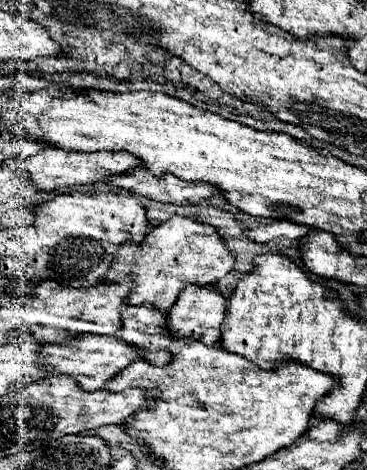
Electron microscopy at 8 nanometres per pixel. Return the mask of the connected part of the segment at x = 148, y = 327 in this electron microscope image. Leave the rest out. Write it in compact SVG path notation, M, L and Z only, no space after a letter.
M125 306L125 310L121 310L123 328L137 332L163 332L165 320L167 314L161 314L151 306Z

